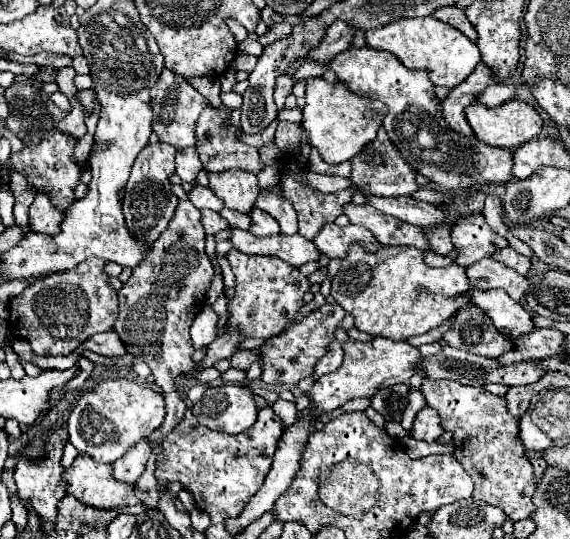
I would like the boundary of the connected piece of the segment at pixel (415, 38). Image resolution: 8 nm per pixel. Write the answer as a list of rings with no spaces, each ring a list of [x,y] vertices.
[[[426,16],[426,18],[410,18],[410,20],[398,20],[390,22],[388,26],[374,28],[366,32],[366,44],[370,48],[378,48],[384,52],[394,54],[406,68],[412,70],[428,70],[430,82],[434,86],[446,86],[456,88],[460,82],[464,82],[480,62],[480,52],[462,32],[456,28]]]

